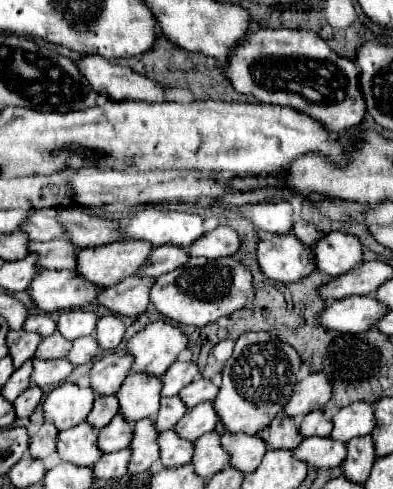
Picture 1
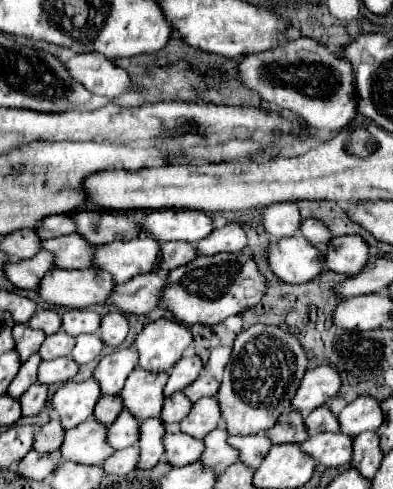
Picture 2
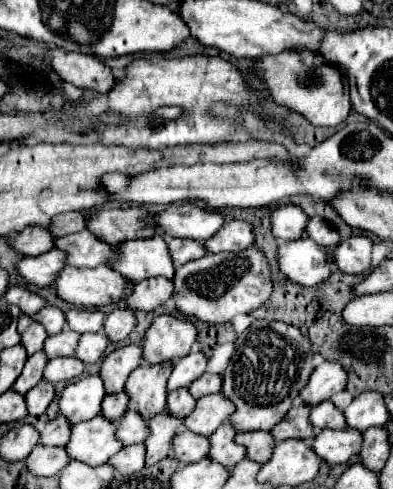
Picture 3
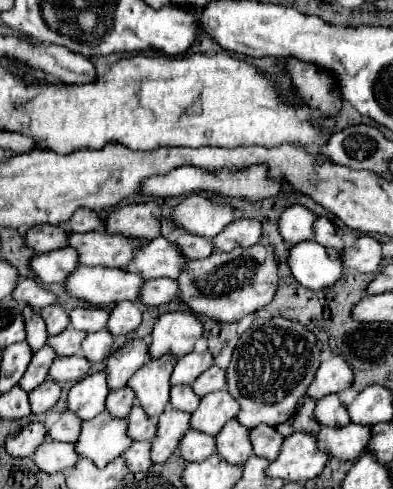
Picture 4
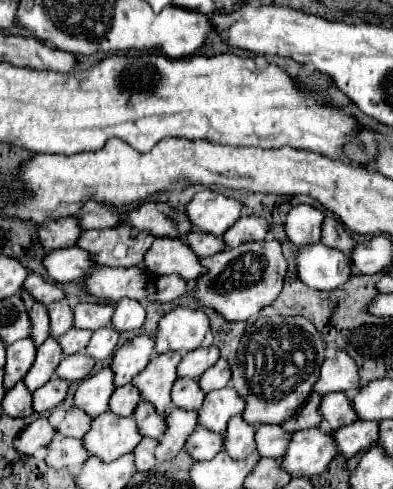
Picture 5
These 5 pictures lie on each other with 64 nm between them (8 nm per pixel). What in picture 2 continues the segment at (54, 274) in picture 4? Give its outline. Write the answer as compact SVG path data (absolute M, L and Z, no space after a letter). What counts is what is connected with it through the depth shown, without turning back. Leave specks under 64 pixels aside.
M40 250L36 256L10 262L6 264L4 272L8 280L24 290L36 290L40 286L40 280L54 270L54 256L48 250Z

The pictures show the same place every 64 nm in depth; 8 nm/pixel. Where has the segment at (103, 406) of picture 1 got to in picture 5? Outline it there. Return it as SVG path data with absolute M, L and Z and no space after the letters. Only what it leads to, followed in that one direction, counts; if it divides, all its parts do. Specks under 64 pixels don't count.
M124 384L116 388L116 392L112 394L110 410L116 416L132 416L138 402L140 402L140 390L134 384Z

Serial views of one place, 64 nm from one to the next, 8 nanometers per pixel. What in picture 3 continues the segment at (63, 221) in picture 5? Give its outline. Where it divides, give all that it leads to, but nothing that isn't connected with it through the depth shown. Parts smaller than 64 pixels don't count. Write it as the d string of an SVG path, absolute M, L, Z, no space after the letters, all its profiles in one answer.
M34 226L34 228L24 228L22 232L18 232L14 236L12 248L22 252L24 256L36 256L36 254L44 254L44 252L52 250L54 242L56 242L56 238L52 236L52 232L48 228Z

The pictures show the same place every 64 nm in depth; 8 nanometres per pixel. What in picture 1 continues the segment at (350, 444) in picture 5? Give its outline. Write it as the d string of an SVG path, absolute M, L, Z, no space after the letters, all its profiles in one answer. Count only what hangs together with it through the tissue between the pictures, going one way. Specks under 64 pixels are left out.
M310 436L304 438L304 442L294 450L294 454L296 458L308 462L314 468L336 468L346 460L348 448L346 442L332 440L330 436Z

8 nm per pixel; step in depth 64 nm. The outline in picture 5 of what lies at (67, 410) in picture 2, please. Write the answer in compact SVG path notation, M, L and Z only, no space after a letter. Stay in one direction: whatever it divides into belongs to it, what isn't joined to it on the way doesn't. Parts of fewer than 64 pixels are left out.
M102 368L100 372L82 380L76 390L74 406L88 412L90 416L98 416L110 408L110 396L116 390L112 368Z

